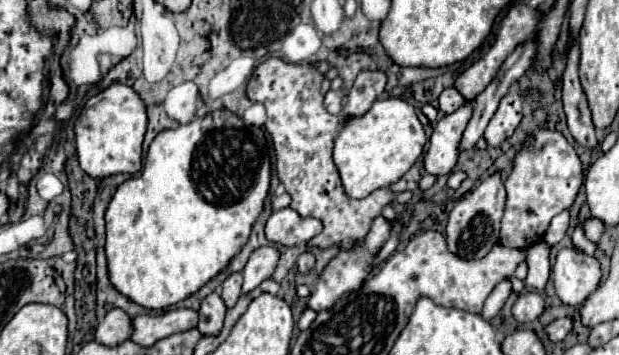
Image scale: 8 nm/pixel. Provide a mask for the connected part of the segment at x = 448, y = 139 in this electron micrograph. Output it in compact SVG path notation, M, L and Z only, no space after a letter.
M468 100L462 108L458 108L452 114L442 116L436 122L432 138L430 138L430 148L424 156L426 172L442 176L454 170L454 166L458 164L458 156L460 156L458 148L460 148L462 132L472 116L472 104L474 102Z

